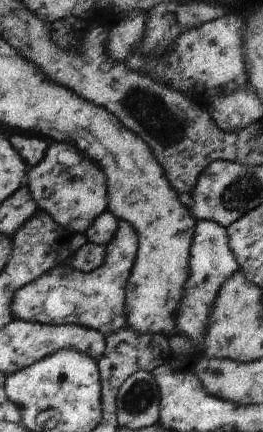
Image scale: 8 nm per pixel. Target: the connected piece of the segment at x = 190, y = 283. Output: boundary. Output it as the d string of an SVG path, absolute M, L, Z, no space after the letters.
M196 220L195 235L189 256L190 274L184 287L184 296L176 309L176 331L190 337L193 349L201 349L208 315L221 284L239 270L239 264L229 247L227 229L211 220Z

